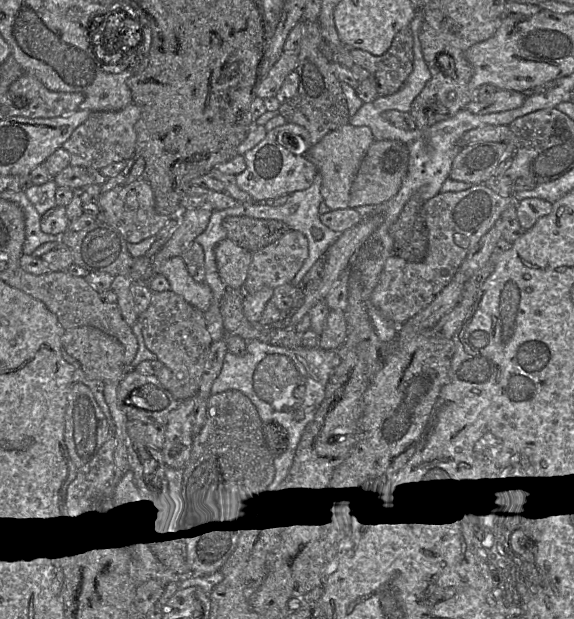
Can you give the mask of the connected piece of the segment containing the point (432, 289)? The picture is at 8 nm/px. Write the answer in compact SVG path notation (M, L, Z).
M484 183L458 192L439 192L424 202L420 216L424 218L428 231L426 258L415 263L395 255L388 257L369 296L370 303L396 326L414 317L452 281L471 249L512 202L512 196L501 196Z

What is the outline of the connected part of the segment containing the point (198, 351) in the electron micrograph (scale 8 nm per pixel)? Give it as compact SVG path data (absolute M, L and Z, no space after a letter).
M171 290L152 292L148 308L138 316L146 348L171 372L169 392L177 400L192 398L199 391L205 362L212 344L204 313Z

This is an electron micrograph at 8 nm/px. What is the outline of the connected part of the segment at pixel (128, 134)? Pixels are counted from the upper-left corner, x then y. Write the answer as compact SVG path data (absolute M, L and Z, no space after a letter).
M134 103L119 111L91 112L62 146L70 154L70 165L100 170L112 163L131 159L136 154L135 124L139 118L140 109Z

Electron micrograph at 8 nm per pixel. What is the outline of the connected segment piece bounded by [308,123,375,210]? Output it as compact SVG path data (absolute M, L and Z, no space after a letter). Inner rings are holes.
M349 123L326 134L308 150L308 156L321 174L321 195L330 210L349 208L350 190L360 164L374 141L368 126L354 126Z

